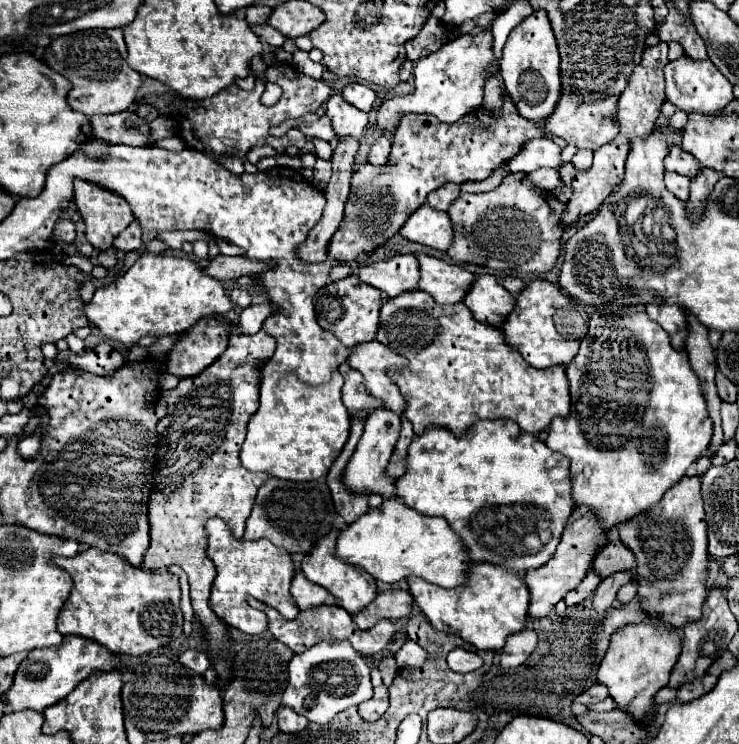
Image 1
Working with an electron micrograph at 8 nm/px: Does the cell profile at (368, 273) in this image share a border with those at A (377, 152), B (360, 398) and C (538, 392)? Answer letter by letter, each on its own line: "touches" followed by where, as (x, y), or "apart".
A: apart
B: apart
C: touches (407, 291)

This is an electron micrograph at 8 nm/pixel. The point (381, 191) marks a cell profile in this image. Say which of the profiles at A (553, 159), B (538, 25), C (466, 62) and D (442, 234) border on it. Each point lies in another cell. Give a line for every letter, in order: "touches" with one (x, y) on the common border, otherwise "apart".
A: touches (520, 147)
B: touches (517, 110)
C: touches (431, 115)
D: touches (410, 215)

